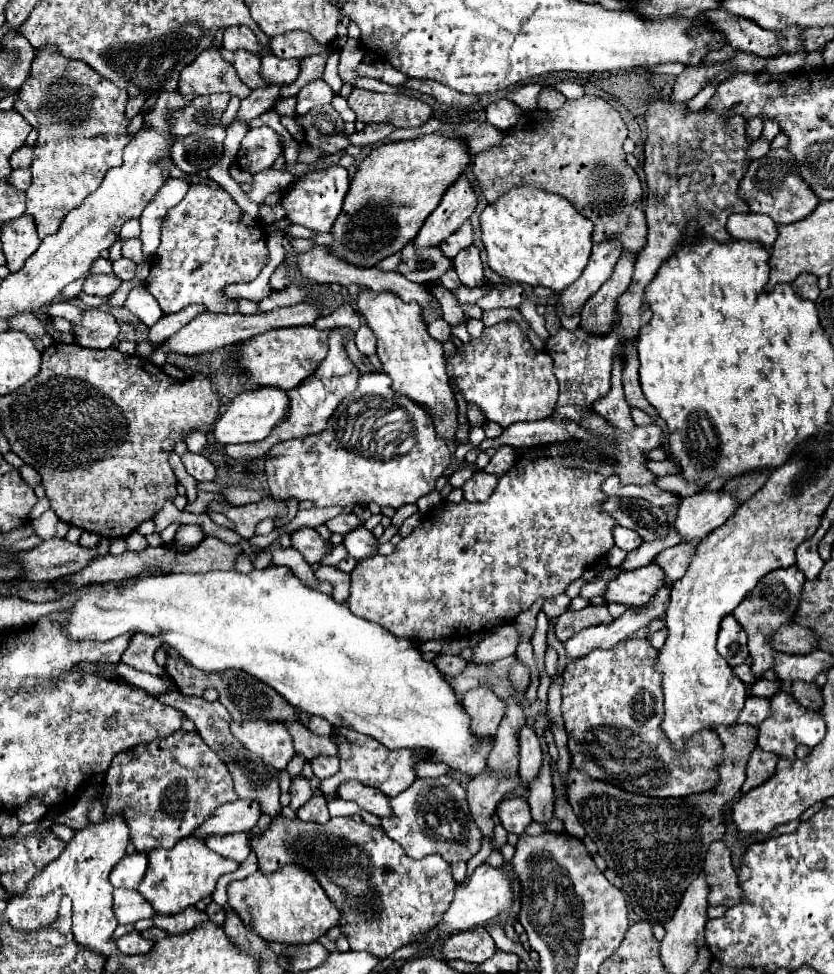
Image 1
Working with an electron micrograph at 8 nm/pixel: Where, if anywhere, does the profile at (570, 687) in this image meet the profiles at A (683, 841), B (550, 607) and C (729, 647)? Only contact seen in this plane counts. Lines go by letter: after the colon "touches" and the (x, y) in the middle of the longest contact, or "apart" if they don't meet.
A: touches (658, 796)
B: apart
C: apart

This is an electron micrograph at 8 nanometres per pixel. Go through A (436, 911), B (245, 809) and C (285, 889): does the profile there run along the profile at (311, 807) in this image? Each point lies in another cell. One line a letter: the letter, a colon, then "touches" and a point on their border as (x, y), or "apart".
A: touches (313, 822)
B: apart
C: apart

